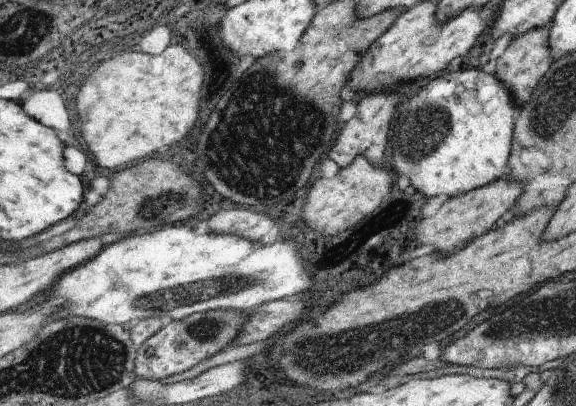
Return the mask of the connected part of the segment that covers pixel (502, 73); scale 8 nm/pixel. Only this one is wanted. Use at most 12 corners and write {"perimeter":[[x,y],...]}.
{"perimeter":[[549,26],[511,41],[495,78],[518,108],[552,65]]}

